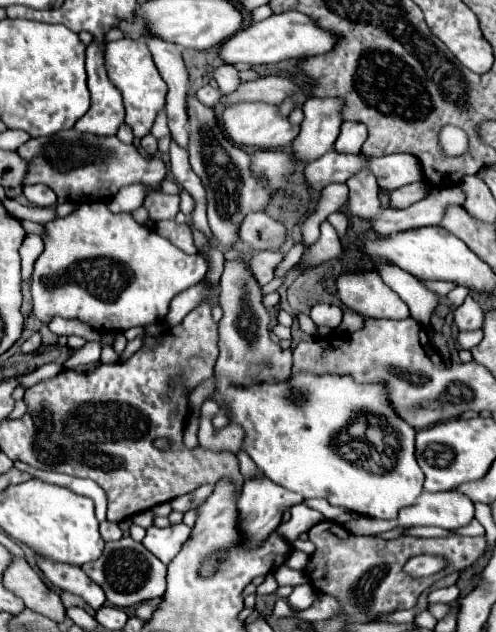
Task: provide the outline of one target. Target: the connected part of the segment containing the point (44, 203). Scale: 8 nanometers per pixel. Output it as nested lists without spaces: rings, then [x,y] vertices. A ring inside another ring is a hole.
[[[34,184],[24,188],[24,196],[32,206],[40,206],[40,208],[50,208],[56,204],[56,194],[42,184]]]

